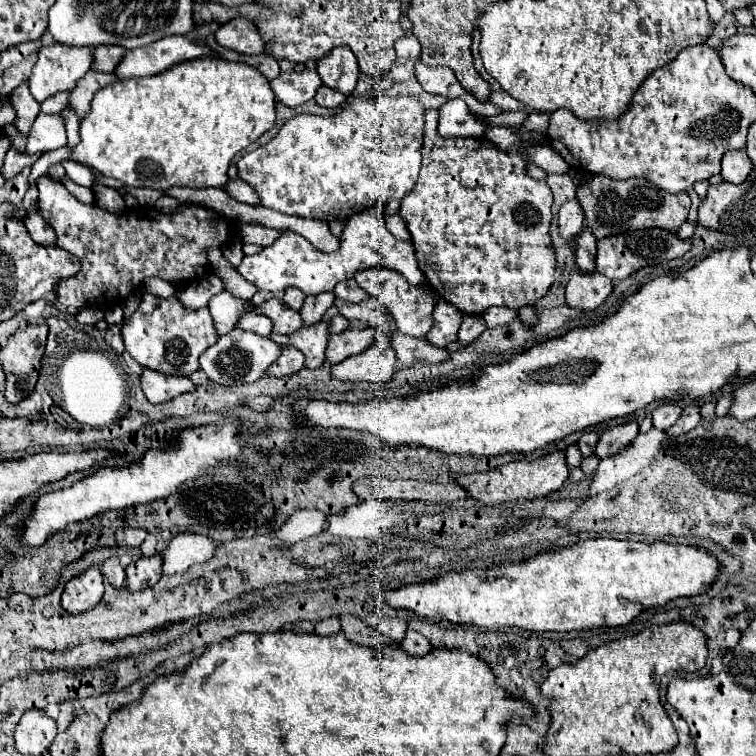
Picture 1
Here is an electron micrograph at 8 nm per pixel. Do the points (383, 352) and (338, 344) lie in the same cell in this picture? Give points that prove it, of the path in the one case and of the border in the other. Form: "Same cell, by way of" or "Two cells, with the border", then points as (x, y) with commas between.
Two cells, with the border (332, 366), (338, 365), (341, 361), (346, 361), (349, 357), (359, 355), (359, 353), (365, 351), (373, 343), (375, 335), (380, 330)

